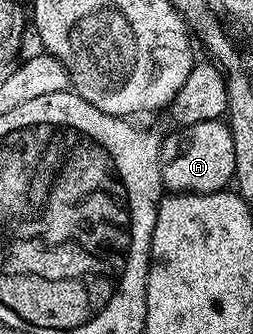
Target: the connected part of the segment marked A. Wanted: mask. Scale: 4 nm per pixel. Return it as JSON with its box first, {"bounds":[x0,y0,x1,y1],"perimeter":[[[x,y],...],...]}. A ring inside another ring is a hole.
{"bounds":[159,120,234,193],"perimeter":[[[226,120],[198,121],[190,126],[187,142],[171,137],[162,142],[159,170],[164,190],[172,193],[221,193],[234,182],[233,135]]]}

